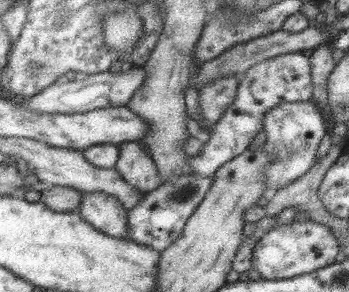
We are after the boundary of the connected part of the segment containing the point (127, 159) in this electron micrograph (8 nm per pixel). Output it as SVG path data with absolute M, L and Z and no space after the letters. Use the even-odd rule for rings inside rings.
M135 141L120 142L118 147L119 154L114 165L115 171L137 191L146 194L154 191L160 184L159 175L147 151Z

